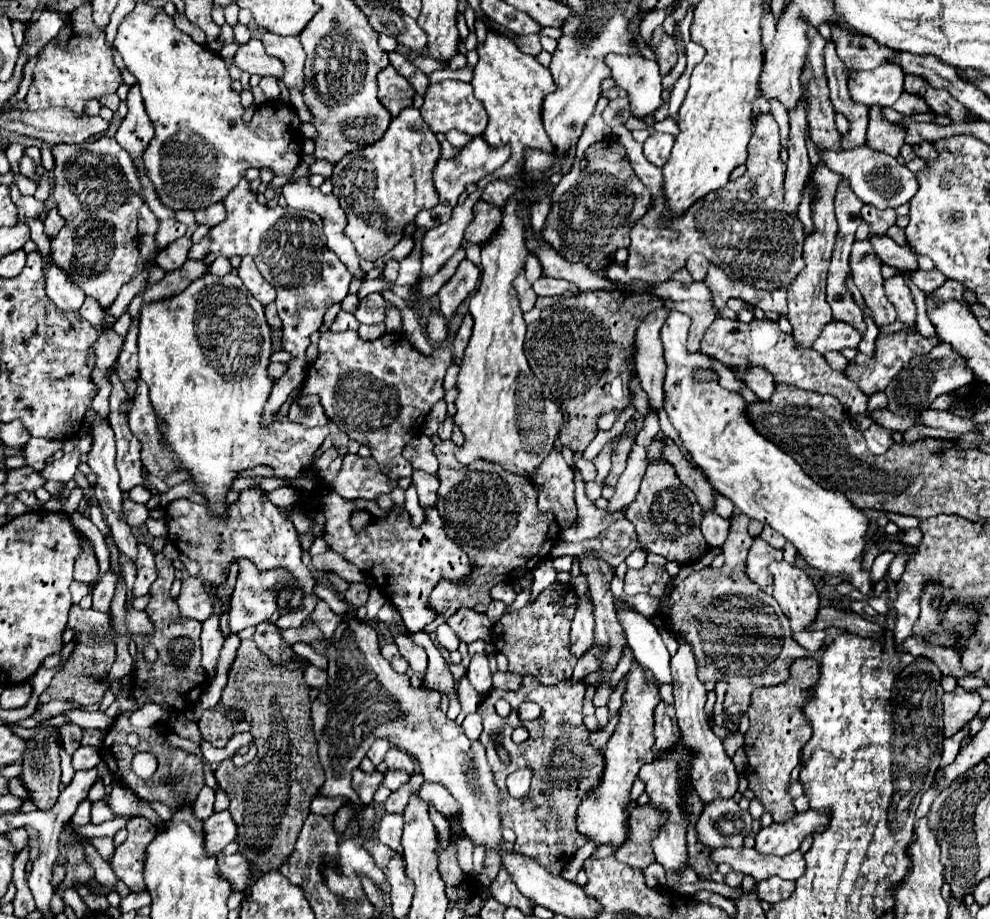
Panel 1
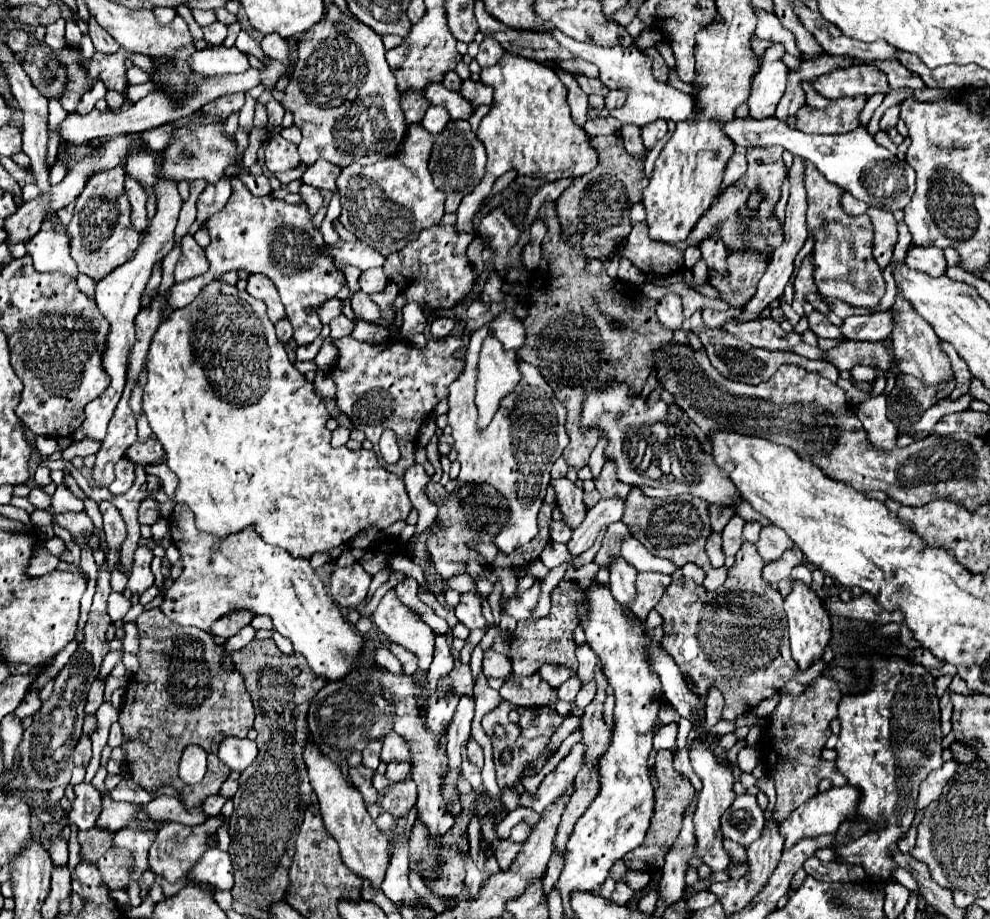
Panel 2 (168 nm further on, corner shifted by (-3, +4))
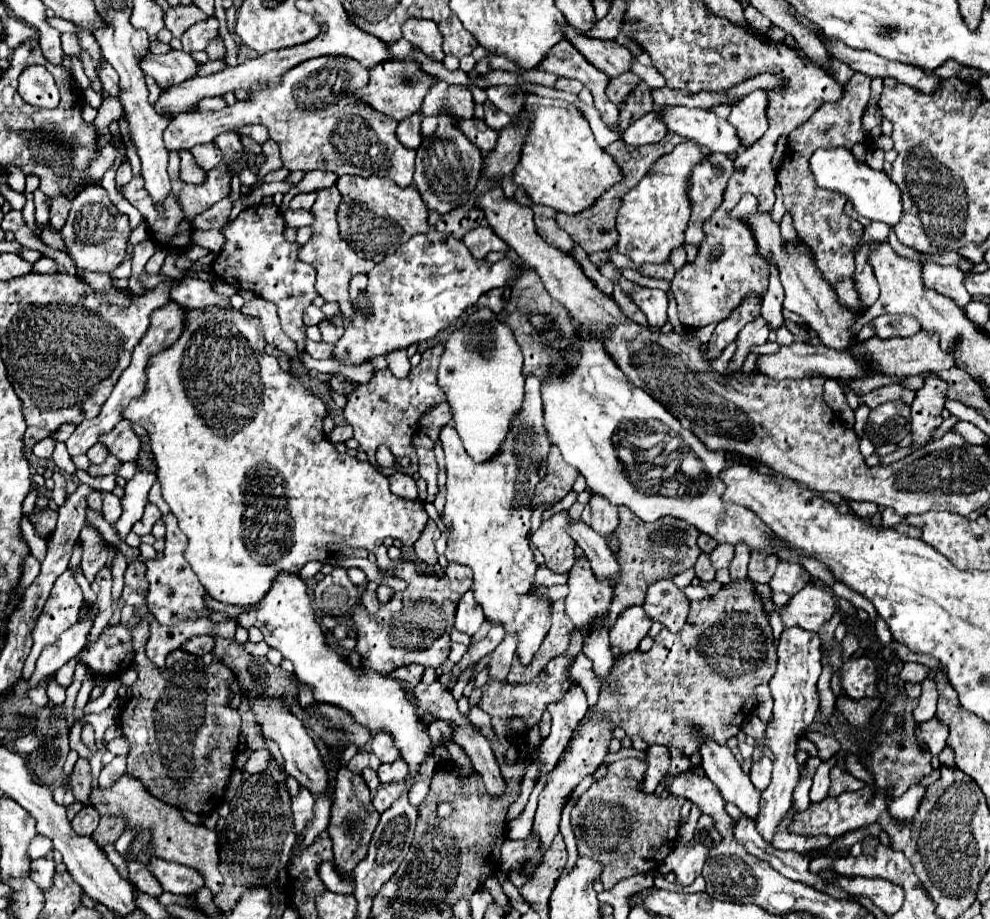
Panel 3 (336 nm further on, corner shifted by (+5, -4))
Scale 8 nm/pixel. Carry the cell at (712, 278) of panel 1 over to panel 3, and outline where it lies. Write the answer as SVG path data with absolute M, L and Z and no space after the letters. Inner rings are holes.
M709 153L697 169L691 171L689 201L691 201L691 219L685 231L685 241L699 245L703 241L703 223L713 215L717 205L723 201L723 191L733 173L733 161L723 153Z

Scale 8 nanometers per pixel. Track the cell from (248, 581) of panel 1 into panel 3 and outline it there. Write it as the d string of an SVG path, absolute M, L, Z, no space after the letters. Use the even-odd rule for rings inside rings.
M199 635L199 637L187 639L181 645L181 649L187 651L187 653L191 653L191 655L199 655L201 657L201 655L209 653L213 649L213 645L215 645L215 639L211 639L211 635Z

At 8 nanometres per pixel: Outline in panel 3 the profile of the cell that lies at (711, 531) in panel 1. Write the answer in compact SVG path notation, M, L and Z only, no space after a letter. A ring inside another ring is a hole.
M701 553L701 555L699 555L699 561L697 561L697 565L695 565L695 571L697 571L699 581L709 583L709 581L713 581L713 579L715 579L715 567L711 565L709 555L705 555L705 553Z

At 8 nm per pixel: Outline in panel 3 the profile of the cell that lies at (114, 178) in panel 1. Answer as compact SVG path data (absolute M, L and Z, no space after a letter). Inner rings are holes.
M89 185L75 197L69 219L61 229L61 235L67 243L69 255L75 259L75 265L79 269L109 273L125 259L125 247L129 241L129 223L127 215L115 209L107 191L101 185Z

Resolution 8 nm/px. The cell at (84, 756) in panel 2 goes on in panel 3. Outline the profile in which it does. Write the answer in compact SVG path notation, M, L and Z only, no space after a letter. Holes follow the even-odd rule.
M77 759L75 769L71 773L71 791L75 795L75 801L81 805L91 805L91 767L87 759Z

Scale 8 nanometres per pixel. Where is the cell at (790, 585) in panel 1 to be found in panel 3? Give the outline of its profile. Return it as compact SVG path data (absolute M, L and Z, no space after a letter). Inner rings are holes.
M785 629L777 641L777 671L769 681L773 695L773 719L765 731L765 745L773 751L773 779L771 785L761 793L761 813L757 817L757 831L771 843L773 833L781 817L789 811L793 801L793 789L799 781L799 763L795 761L797 741L813 725L819 709L817 679L821 675L821 639L817 633L805 629Z

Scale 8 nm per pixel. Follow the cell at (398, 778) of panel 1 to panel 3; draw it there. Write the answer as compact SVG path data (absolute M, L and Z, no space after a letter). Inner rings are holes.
M397 759L393 763L383 763L379 769L379 779L381 783L397 783L397 781L403 781L405 775L407 775L407 763L403 759Z

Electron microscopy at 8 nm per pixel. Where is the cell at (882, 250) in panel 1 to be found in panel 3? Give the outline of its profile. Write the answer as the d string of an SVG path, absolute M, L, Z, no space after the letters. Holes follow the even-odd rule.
M923 263L923 281L929 289L935 289L941 295L951 297L959 307L965 307L971 301L963 285L965 273L959 267L941 267L935 263Z

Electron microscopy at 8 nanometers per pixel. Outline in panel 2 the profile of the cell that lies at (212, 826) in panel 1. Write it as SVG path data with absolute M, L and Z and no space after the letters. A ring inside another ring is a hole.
M217 815L217 817L207 817L205 823L189 827L183 823L175 823L175 821L165 821L161 823L161 829L157 833L155 843L149 849L149 869L153 873L163 875L169 883L175 883L177 879L185 877L189 873L191 867L195 867L195 863L199 861L199 857L203 857L203 853L209 849L209 841L211 837L217 835L219 827L227 823L225 815Z

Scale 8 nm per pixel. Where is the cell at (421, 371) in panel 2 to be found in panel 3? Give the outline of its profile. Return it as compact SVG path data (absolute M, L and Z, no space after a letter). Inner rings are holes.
M435 345L423 353L423 359L417 367L411 369L411 375L407 379L397 379L389 369L385 371L375 371L373 379L365 385L359 385L355 393L347 395L347 405L345 405L345 421L353 427L355 439L359 441L361 449L367 453L369 463L379 469L383 475L391 475L393 471L405 471L409 475L415 473L415 461L417 453L415 447L411 445L413 435L417 433L417 419L427 411L429 407L437 405L443 401L441 387L437 385L437 365L439 357L443 353L441 345ZM379 445L387 445L389 451L395 455L395 459L407 457L411 461L411 467L401 469L395 465L395 469L381 469L379 463L375 461L375 451Z

